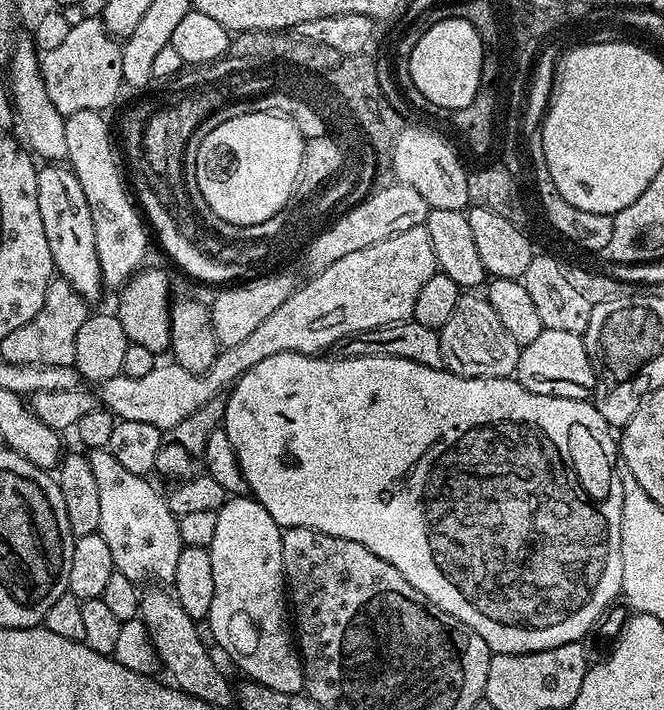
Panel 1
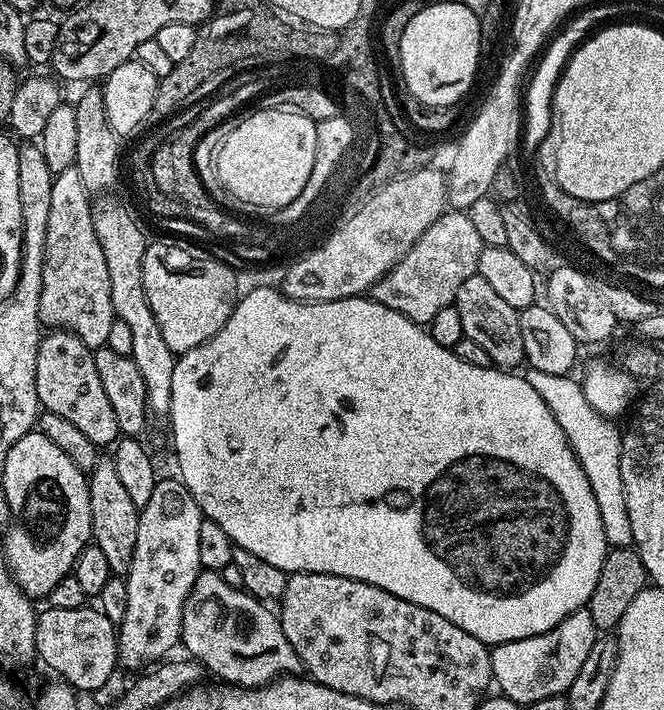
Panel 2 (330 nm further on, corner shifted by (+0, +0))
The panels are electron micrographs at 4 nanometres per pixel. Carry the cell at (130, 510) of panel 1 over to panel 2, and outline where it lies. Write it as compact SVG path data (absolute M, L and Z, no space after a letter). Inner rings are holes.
M207 570L201 571L200 576L194 582L194 586L190 590L188 595L188 601L184 607L184 613L182 614L182 630L180 631L180 644L182 648L185 648L187 655L193 660L197 660L200 663L200 667L212 672L217 677L217 681L234 684L238 688L260 688L263 684L271 684L272 681L280 679L281 676L290 676L301 671L302 665L298 654L294 654L294 650L290 646L290 642L286 638L286 634L282 634L282 626L280 625L279 615L275 611L272 612L267 603L255 600L249 592L244 591L243 588L235 588L234 586L226 586L226 582L221 578L219 572L210 572Z

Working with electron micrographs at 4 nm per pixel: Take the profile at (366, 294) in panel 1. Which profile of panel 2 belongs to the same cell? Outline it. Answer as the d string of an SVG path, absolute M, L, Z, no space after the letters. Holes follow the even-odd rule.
M445 210L436 219L434 226L430 226L430 230L426 230L426 234L422 234L422 238L414 242L412 249L370 289L371 299L377 300L382 306L390 306L390 310L398 310L398 314L410 318L415 324L427 326L432 323L434 314L438 314L438 310L455 305L456 295L462 287L462 282L476 275L478 258L485 246L482 238L478 238L474 225L470 223L467 211Z

